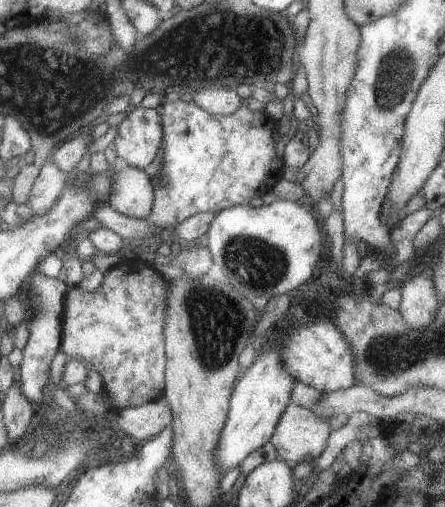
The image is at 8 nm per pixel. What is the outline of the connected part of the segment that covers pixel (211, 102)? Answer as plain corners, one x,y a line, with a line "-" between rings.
229,88
203,89
195,93
195,101
212,114
231,115
242,108
244,100

